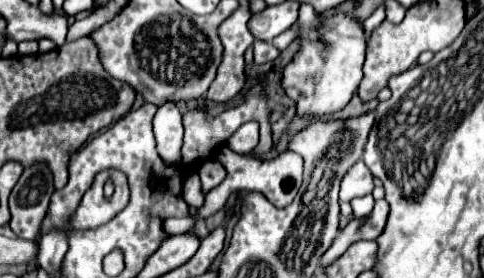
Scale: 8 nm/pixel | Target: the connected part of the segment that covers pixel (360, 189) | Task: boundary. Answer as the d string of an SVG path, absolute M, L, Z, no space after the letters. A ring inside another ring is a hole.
M356 162L354 166L342 178L339 199L344 202L350 202L354 196L364 196L374 190L372 174L366 168L364 162Z

